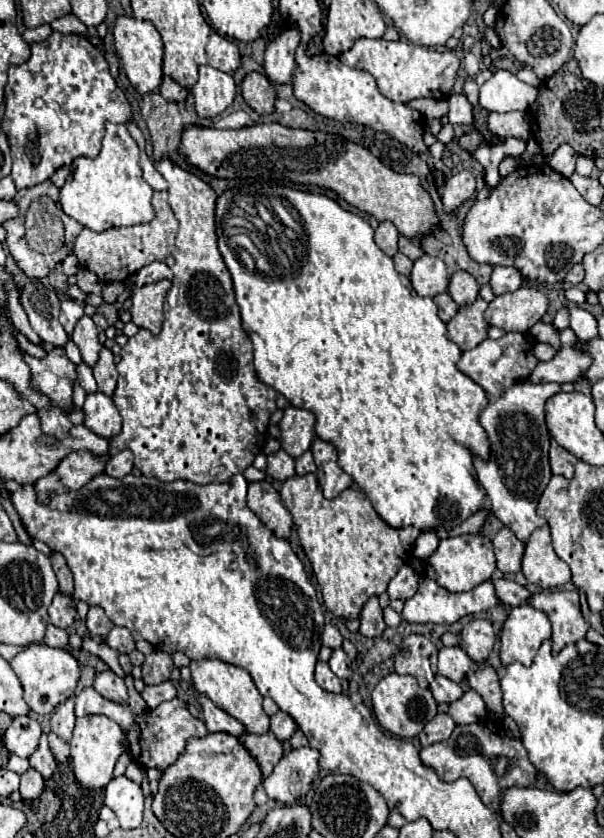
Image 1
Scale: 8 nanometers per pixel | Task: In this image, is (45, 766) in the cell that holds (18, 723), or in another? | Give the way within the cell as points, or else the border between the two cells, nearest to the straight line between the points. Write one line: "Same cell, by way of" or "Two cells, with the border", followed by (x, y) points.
Two cells, with the border (29, 759), (31, 757), (31, 754), (33, 754), (33, 752), (35, 752), (35, 750), (37, 750), (38, 748), (42, 731)

